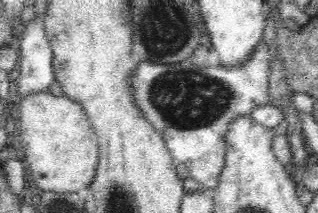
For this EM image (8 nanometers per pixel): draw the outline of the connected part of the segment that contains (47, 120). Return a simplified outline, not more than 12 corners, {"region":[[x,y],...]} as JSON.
{"region":[[30,93],[16,153],[40,193],[80,193],[100,147],[66,95]]}

